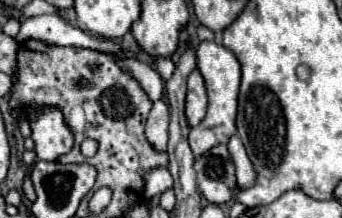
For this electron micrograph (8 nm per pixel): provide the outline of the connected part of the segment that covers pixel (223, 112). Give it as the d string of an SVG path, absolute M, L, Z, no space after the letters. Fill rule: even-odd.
M200 42L196 58L198 58L198 70L202 72L204 82L206 82L206 90L208 90L208 114L196 128L190 130L190 136L188 136L194 156L198 158L200 154L204 154L204 150L210 150L212 146L216 146L220 142L228 142L230 136L236 134L240 62L236 60L236 56L228 48L224 48L216 42Z

